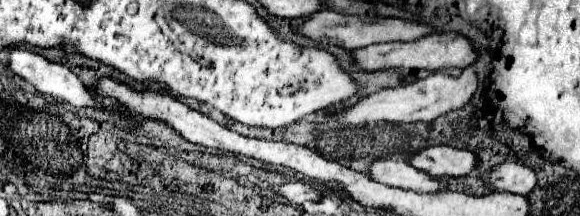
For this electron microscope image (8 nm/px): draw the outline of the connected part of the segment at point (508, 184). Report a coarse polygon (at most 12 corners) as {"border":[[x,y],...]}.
{"border":[[504,162],[488,174],[502,192],[528,196],[538,176],[532,168]]}

